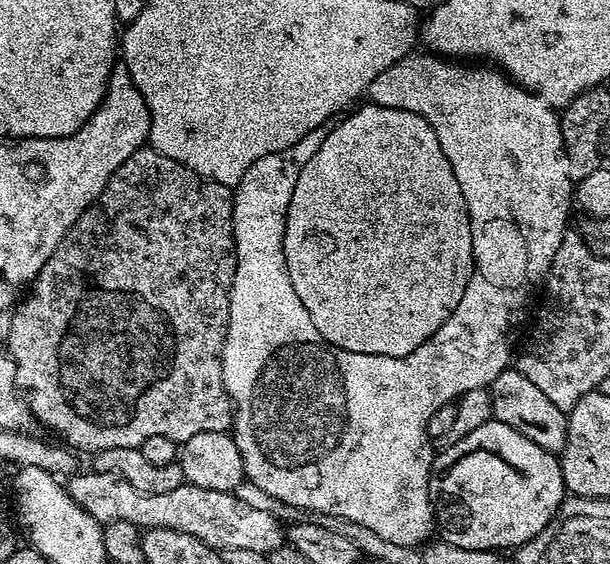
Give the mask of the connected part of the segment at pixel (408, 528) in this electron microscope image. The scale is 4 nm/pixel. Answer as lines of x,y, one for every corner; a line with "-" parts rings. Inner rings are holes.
407,54
402,60
396,60
391,66
387,66
387,70
383,70
381,74
373,79
367,89
367,96
370,101
379,106
388,106
389,108
402,108
408,112
419,114
429,123
431,130
435,130
435,138
439,140
439,146
443,148
443,154
447,154
447,162
451,162
451,170
455,170
455,178
459,178
459,186
463,190
463,198
465,199
465,209
469,215
469,225
471,226
471,238
473,239
473,268
485,268
485,260
489,260
489,264
493,264
493,276
489,276
489,284
485,284
485,276
470,276
467,286
461,292
460,298
453,306
453,311
449,317
443,322
443,326
429,340
424,340
418,348
411,354
406,356
376,356
375,354
355,354
351,350
343,350
336,348
333,344
329,344
321,338
319,330
315,330
315,322
311,322
311,314
307,314
307,310
303,306
303,302
299,302
299,294
295,294
295,290
291,286
291,278
289,271
285,265
285,255
283,254
283,233
285,232
285,219
287,218
287,206
291,202
291,194
295,194
295,182
297,176
301,172
301,165
315,154
315,150
321,144
321,136
308,132
303,134
303,138
299,138
299,142
295,142
289,148
285,148
281,152
275,154
267,154
263,158
259,158
259,162
255,162
251,166
251,170
247,170
247,174
243,174
243,178
235,185
233,192
233,239
237,242
237,269
235,270
235,278
231,286
231,298
229,299
229,325
227,326
227,334
225,335
225,345
221,351
221,369
223,370
223,386
225,393
229,396
229,402
233,405
231,437
237,443
239,454
242,455
242,466
245,468
244,479
262,490
267,494
271,494
275,499
281,499
284,503
290,504
293,507
300,508
305,514
317,512
321,516
333,516
338,520
349,519
351,522
359,523
362,526
367,526
370,530
375,530
380,537
387,539
388,542
398,543
399,546
417,546
422,542
430,539
429,531
432,533
435,528
435,517
433,514
433,505
429,499
429,490
431,487
431,451
429,452
428,444
431,444
431,437
427,431
431,421
436,417
437,413
442,411
446,406
452,405
458,398
466,396
471,390
476,388
488,389
495,378
499,378
499,374
510,367
511,361
505,357
505,308
509,308
509,304
513,304
513,300
521,300
521,296
525,296
525,292
521,292
521,284
525,284
525,288
529,288
529,280
544,281
545,275
549,272
551,262
555,258
555,250
559,250
559,242
565,236
569,220
569,204
571,208
571,181
567,178
567,170
565,169
565,155
561,149
561,125
559,116
550,105
546,104
540,96
534,96
528,92
526,88
522,88
520,84
510,80
500,71
489,68
460,68
460,63
454,62
449,58
442,58
436,54
424,54
425,56
413,56
-
481,308
493,308
493,320
489,320
489,316
481,316

